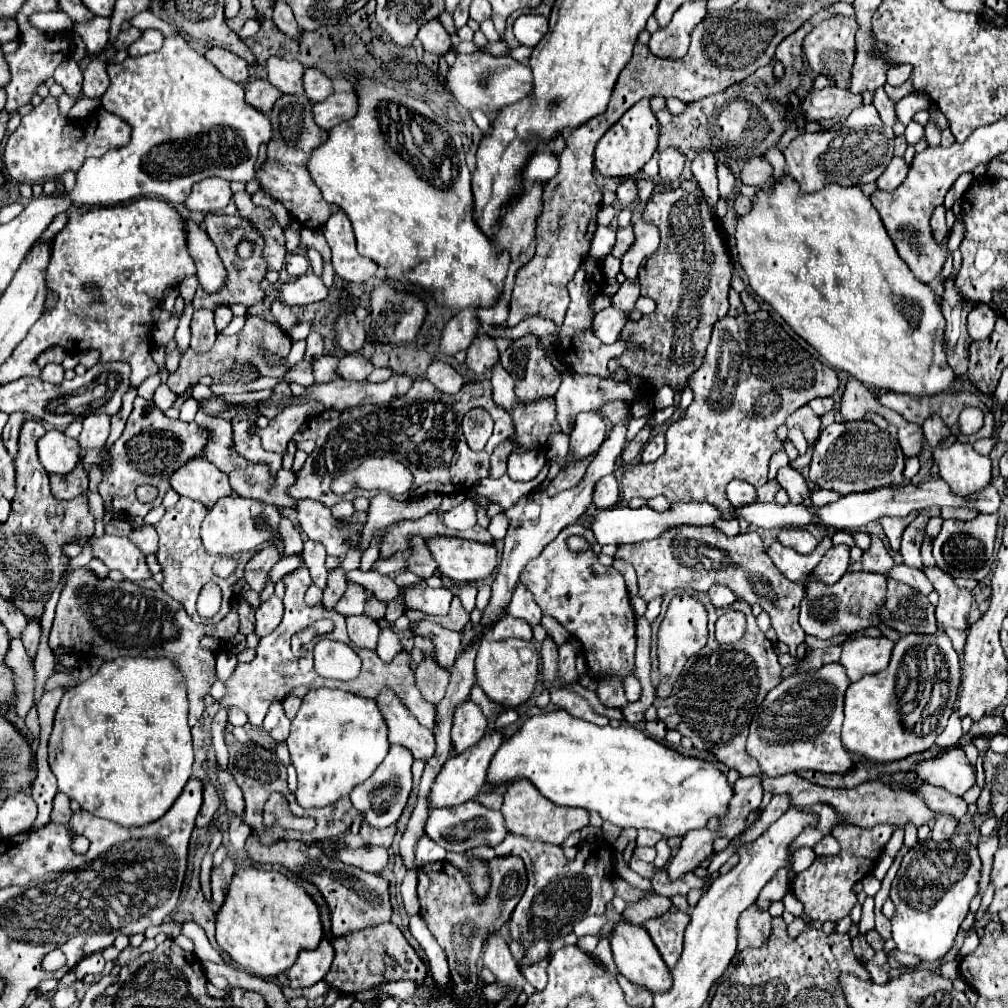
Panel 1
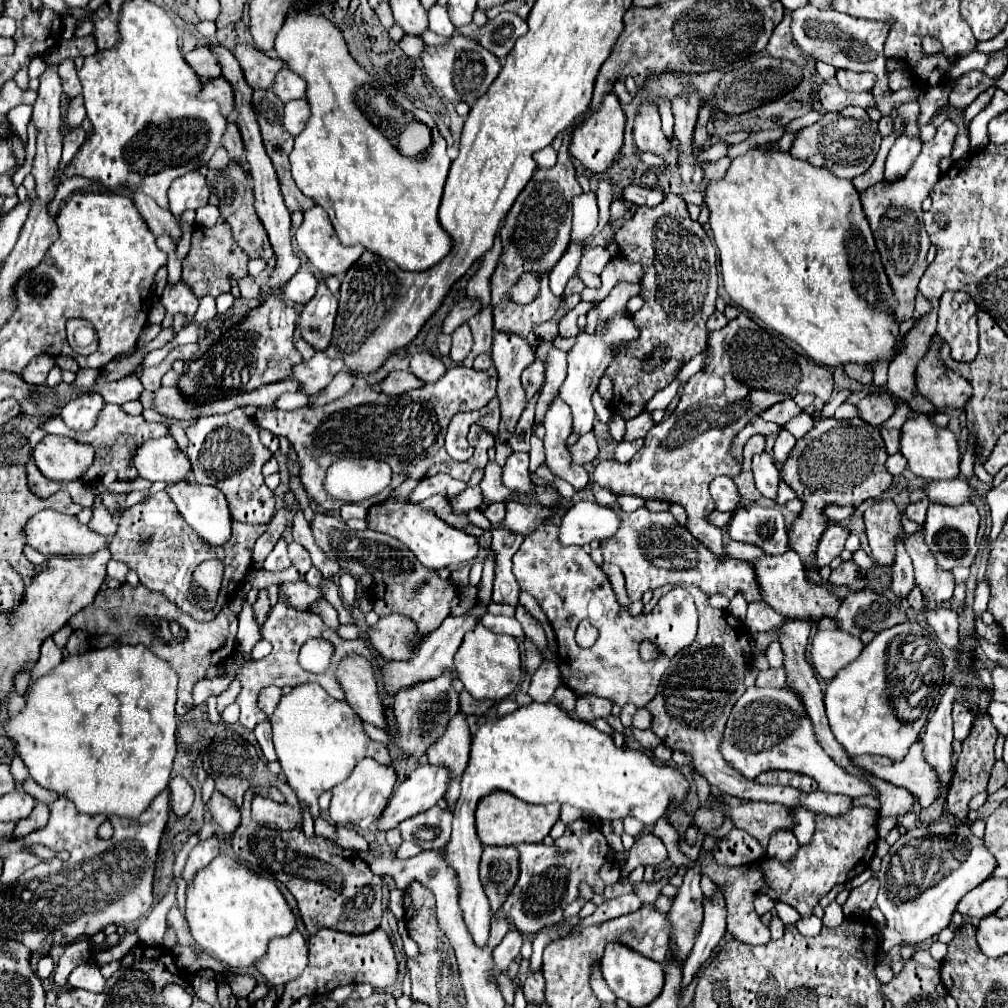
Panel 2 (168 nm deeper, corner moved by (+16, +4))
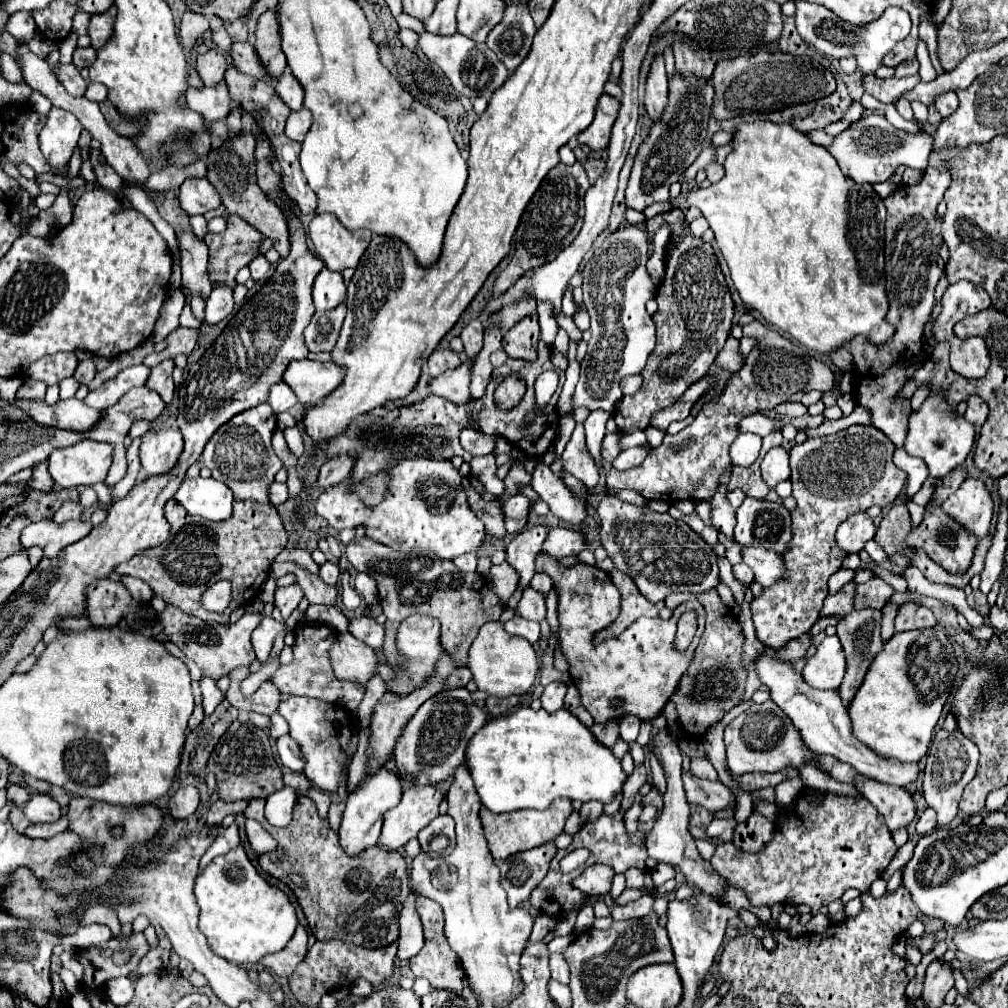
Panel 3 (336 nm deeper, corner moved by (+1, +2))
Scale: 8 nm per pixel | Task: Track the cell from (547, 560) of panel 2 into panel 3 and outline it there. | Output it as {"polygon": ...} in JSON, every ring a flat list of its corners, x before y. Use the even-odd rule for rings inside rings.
{"polygon":[[539,553,537,555,535,571,537,573,547,573,553,579,553,589,555,589,557,599,559,599,561,649,563,649,565,659,569,661,569,673,571,673,571,679,573,679,573,683,577,685,577,689,581,693,581,701,583,701,585,709,593,715,593,719,597,723,605,723,609,719,617,719,617,717,623,717,623,715,629,715,629,713,637,715,641,721,649,721,649,719,657,717,661,713,661,709,665,707,665,703,669,701,669,697,673,695,673,691,677,689,679,679,687,671,687,667,691,663,691,657,693,657,693,653,697,649,697,643,699,643,699,639,703,635,703,629,705,629,705,609,699,607,699,601,691,599,691,601,681,603,679,607,675,607,671,619,661,619,659,616,653,617,653,619,641,617,633,625,629,625,619,637,615,637,611,641,605,641,605,643,595,647,591,643,593,635,597,631,601,631,603,627,611,625,617,619,619,611,621,611,621,591,615,587,611,577,607,581,607,573,603,569,595,567,595,565,585,565,585,563,563,565,557,557,547,557,547,553],[685,609,695,609,697,611,697,615,699,615,699,629,697,629,695,639,689,645,689,649,679,653,679,651,673,649,673,639,675,639,675,633,677,633,677,619,681,617,681,613],[613,701,621,701,621,705,615,707]]}

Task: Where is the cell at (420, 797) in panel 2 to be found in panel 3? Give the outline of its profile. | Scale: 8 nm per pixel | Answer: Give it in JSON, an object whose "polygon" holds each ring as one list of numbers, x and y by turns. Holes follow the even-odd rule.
{"polygon":[[413,785,403,791,401,803,385,813,381,829,381,845,397,851,409,839,439,815,439,805,445,799,445,793,435,785]]}

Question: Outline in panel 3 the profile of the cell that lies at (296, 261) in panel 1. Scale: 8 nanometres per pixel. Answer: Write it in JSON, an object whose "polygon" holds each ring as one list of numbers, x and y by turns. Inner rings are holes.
{"polygon":[[257,257,257,259,249,265,249,269,251,269,251,279,253,279,253,281,263,281,263,279,269,277,271,265,269,265,269,261,267,261,265,257]]}

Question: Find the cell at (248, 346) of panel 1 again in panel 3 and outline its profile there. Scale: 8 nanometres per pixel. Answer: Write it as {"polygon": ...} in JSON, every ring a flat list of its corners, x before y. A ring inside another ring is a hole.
{"polygon":[[171,359,163,361,163,363,159,363,157,367,151,369,151,375,147,379,147,387,157,391,165,403,171,403,173,393,175,393,175,385,173,385,173,379,171,379,173,367,175,367,175,363]]}

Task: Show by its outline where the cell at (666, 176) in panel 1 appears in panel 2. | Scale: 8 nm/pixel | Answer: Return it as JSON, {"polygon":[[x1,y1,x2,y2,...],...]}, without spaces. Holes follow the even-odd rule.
{"polygon":[[652,101,642,103,634,121,634,139,638,151,650,151,664,157,670,151,670,141,660,129,660,115]]}

